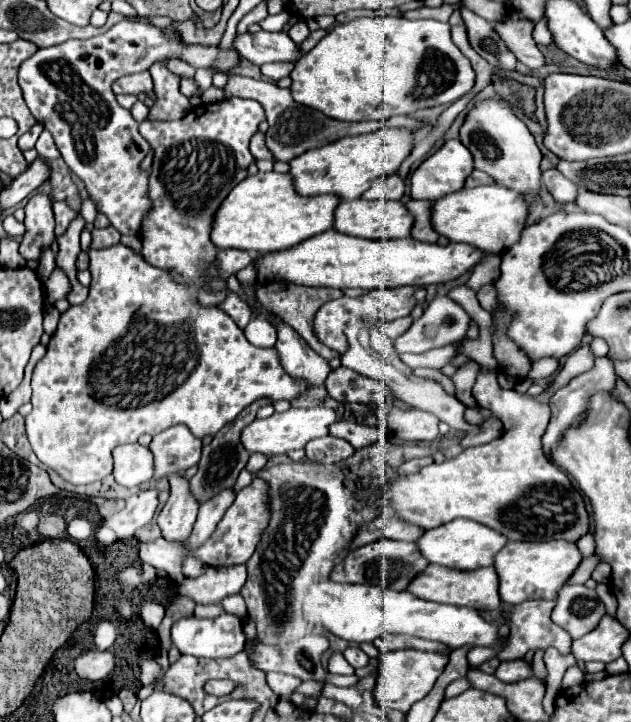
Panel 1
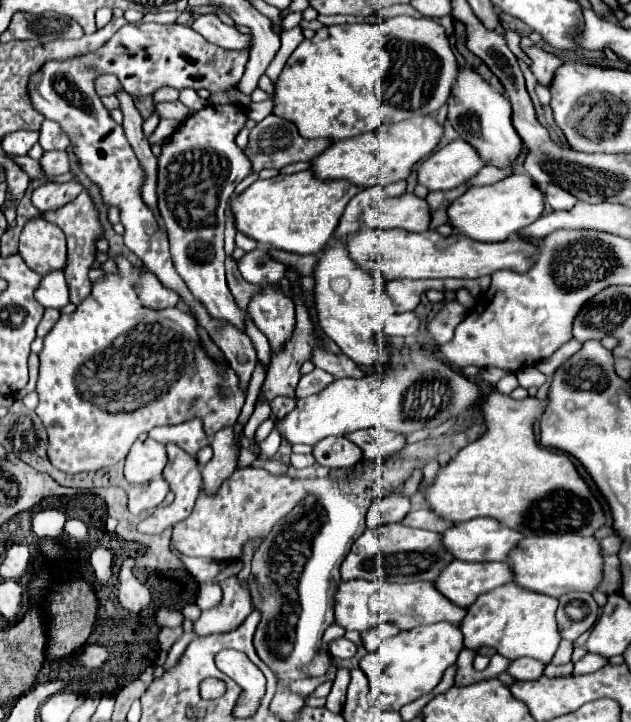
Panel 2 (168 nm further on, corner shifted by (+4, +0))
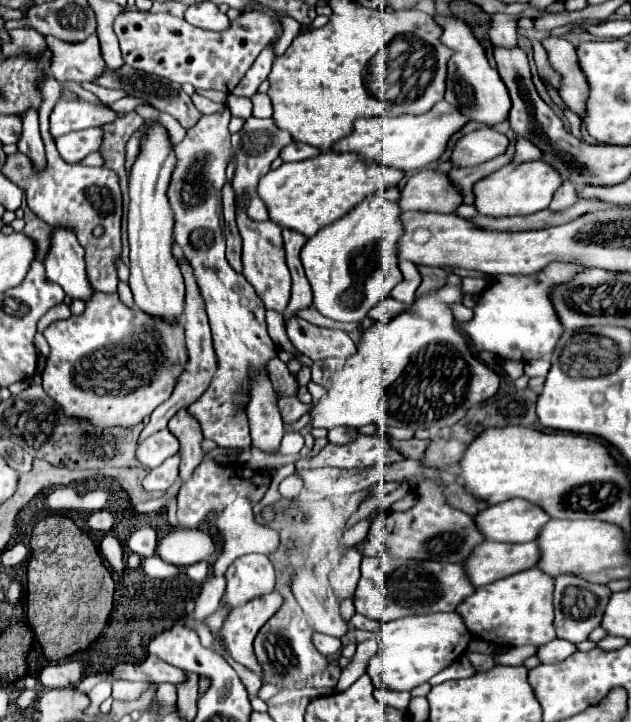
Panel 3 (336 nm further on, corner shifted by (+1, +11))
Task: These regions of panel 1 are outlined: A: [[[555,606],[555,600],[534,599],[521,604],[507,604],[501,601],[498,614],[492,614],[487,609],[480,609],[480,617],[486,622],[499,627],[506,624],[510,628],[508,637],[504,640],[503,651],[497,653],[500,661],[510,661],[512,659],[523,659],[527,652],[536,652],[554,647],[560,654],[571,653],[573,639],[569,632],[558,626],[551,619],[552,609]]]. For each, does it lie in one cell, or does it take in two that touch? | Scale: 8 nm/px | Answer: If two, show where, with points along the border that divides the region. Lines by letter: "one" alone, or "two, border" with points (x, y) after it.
A: one

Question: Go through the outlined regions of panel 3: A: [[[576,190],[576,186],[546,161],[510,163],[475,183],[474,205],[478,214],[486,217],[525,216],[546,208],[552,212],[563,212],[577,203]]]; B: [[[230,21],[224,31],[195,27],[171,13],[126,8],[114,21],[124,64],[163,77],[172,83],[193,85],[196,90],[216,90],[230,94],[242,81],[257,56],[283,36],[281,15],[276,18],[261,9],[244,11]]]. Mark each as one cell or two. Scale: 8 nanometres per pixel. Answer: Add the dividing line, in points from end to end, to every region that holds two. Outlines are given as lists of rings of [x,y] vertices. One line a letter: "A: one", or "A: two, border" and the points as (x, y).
A: two, border (565, 180), (554, 192), (548, 207)
B: one

